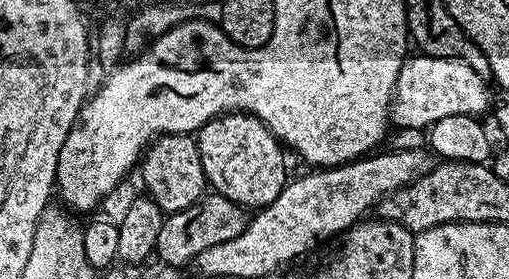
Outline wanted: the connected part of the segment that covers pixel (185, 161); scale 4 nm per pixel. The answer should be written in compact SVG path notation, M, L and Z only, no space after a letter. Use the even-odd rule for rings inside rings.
M162 134L155 142L146 147L140 159L140 171L142 170L142 182L146 185L145 193L151 200L162 208L163 215L169 216L180 212L185 206L191 206L201 200L207 193L207 185L204 183L202 173L204 164L200 160L200 148L197 141L188 134Z

